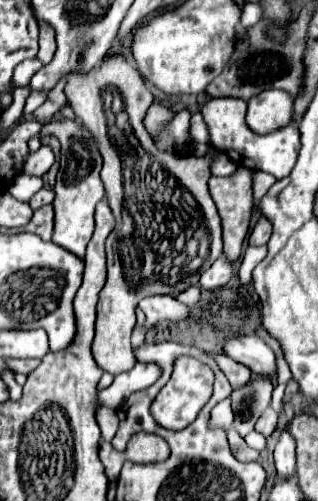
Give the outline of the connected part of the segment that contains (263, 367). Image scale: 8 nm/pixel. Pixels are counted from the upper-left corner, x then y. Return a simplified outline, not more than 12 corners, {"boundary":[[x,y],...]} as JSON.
{"boundary":[[255,334],[227,338],[223,354],[273,376],[275,354]]}

